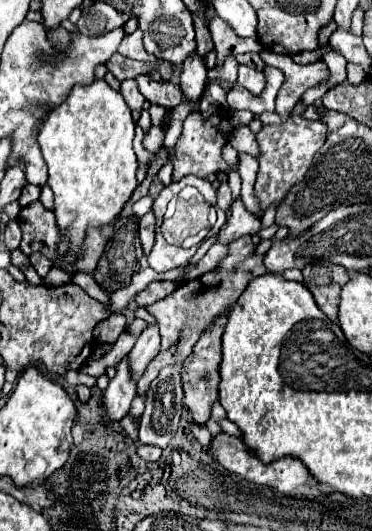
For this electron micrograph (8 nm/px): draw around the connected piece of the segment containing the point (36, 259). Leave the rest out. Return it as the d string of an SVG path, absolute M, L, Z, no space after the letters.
M33 253L29 259L31 259L31 265L35 267L35 271L37 271L41 277L43 277L43 275L47 277L47 273L49 273L51 267L53 267L51 261L49 261L45 255L41 255L41 253Z

